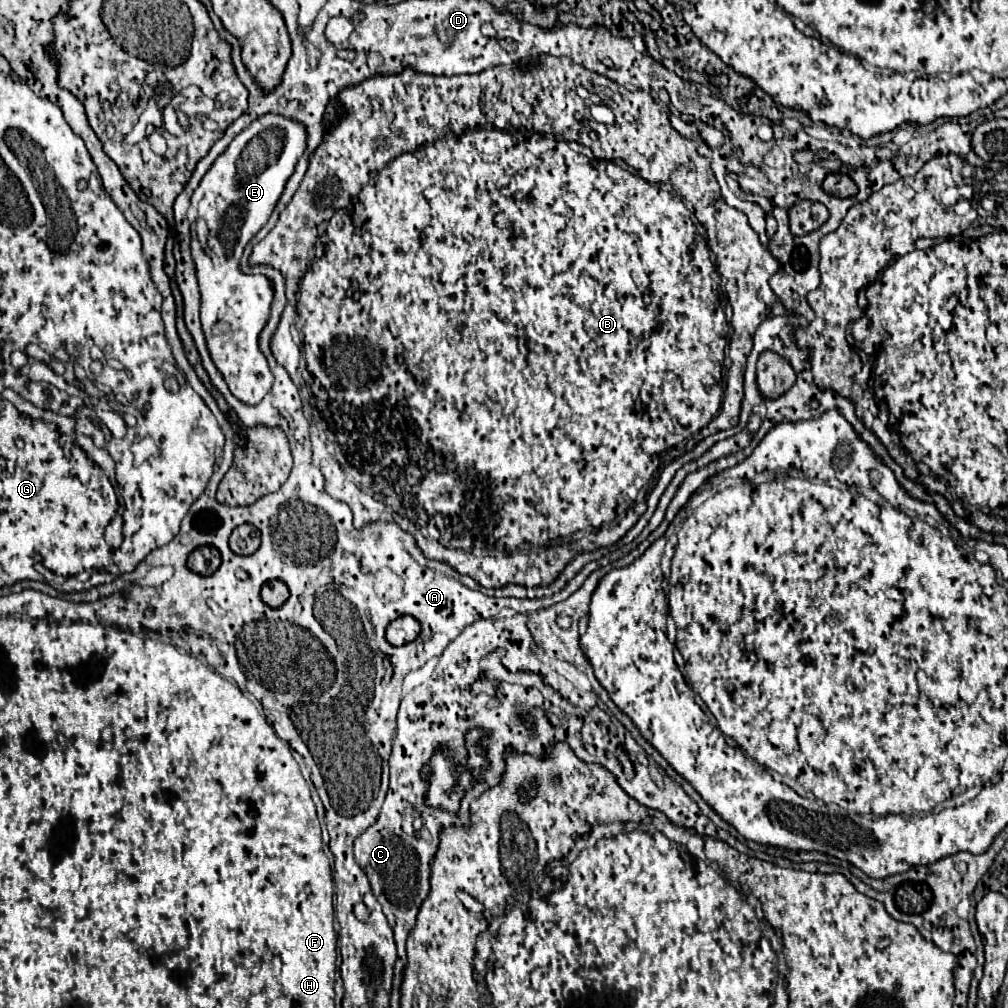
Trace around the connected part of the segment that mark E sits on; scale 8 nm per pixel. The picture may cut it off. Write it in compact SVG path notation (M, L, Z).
M265 114L263 118L257 118L247 130L235 136L229 148L211 164L211 168L207 170L201 184L191 196L191 204L197 208L199 216L207 222L207 228L209 228L209 236L207 236L209 248L205 250L201 246L193 246L191 250L195 270L197 270L197 282L201 290L201 326L203 326L207 350L211 354L213 364L223 374L231 394L245 404L259 404L259 400L263 400L263 396L271 390L271 384L273 384L273 374L257 344L259 332L269 318L273 288L269 280L261 274L257 276L241 274L239 260L241 260L243 248L249 244L249 240L259 232L259 228L263 228L263 224L271 216L285 188L285 182L293 174L295 164L305 150L305 138L307 138L305 128L299 122L287 120L277 114Z

